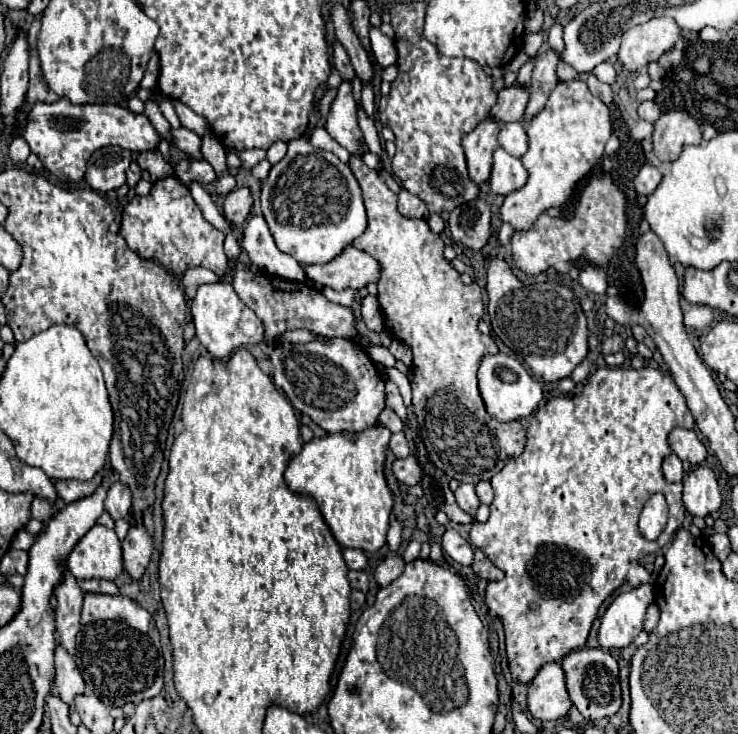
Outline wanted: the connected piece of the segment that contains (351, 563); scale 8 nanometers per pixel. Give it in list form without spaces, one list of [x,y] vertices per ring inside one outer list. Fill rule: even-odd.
[[[344,549],[344,561],[350,569],[366,569],[366,555],[360,549]]]

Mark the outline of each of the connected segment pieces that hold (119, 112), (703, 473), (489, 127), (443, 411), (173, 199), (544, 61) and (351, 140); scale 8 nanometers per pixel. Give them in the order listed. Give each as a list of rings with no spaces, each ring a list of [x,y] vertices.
[[[58,99],[56,103],[36,103],[32,107],[32,111],[28,113],[26,121],[28,121],[28,125],[22,131],[22,137],[28,141],[32,153],[36,153],[44,161],[44,167],[56,179],[60,179],[64,183],[82,181],[84,171],[86,171],[86,161],[100,147],[118,145],[118,147],[128,147],[128,151],[142,153],[148,149],[156,149],[162,139],[146,115],[136,115],[124,107],[118,107],[118,105],[74,105],[68,99]]]
[[[698,465],[684,477],[682,503],[694,517],[708,517],[722,505],[722,493],[718,479],[708,465]]]
[[[492,117],[480,121],[468,135],[464,135],[462,147],[468,159],[468,171],[472,181],[484,183],[492,171],[492,153],[498,149],[498,133],[500,123]]]
[[[350,157],[348,167],[360,183],[364,205],[368,211],[368,229],[360,235],[352,245],[370,253],[378,259],[382,277],[378,281],[378,301],[386,315],[386,327],[392,335],[402,339],[414,353],[414,383],[412,383],[412,403],[416,421],[420,427],[420,435],[424,439],[426,451],[432,463],[442,469],[450,479],[460,483],[478,483],[492,479],[510,457],[518,457],[526,445],[526,429],[520,421],[500,423],[490,417],[484,409],[484,401],[478,393],[476,371],[480,367],[482,357],[496,355],[498,345],[490,335],[482,335],[478,331],[478,321],[484,313],[482,291],[476,283],[464,285],[460,273],[444,259],[444,241],[440,235],[432,233],[426,219],[408,219],[398,211],[398,195],[392,193],[378,171],[370,169],[358,157]]]
[[[174,175],[158,179],[148,195],[136,195],[124,207],[120,235],[140,257],[156,259],[178,277],[182,277],[190,267],[212,269],[218,277],[226,277],[232,271],[224,253],[224,233],[220,233],[202,217],[202,211],[192,199],[188,185],[180,183],[180,179]]]
[[[552,49],[536,57],[536,67],[532,71],[532,81],[530,81],[530,101],[526,105],[522,123],[528,123],[534,115],[538,115],[544,109],[548,95],[558,85],[558,75],[556,75],[558,61],[560,61],[560,55]]]
[[[342,81],[338,87],[338,95],[330,107],[326,131],[344,147],[350,151],[350,155],[364,155],[368,153],[368,145],[364,141],[364,135],[358,127],[356,119],[356,101],[352,97],[352,85],[350,81]]]

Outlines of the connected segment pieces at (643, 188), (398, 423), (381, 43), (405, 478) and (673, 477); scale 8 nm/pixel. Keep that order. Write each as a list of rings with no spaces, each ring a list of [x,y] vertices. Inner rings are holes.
[[[644,165],[634,179],[634,189],[638,195],[650,195],[660,181],[662,181],[660,171],[654,165]]]
[[[385,407],[377,419],[377,425],[387,426],[392,433],[402,431],[404,423],[401,418],[389,407]]]
[[[378,27],[370,29],[370,43],[372,43],[372,51],[374,51],[374,57],[380,67],[388,67],[388,65],[396,63],[396,59],[398,59],[396,45],[392,39],[382,35]]]
[[[412,455],[410,457],[404,457],[404,459],[396,459],[392,463],[392,471],[398,477],[398,481],[400,483],[406,483],[408,487],[420,483],[420,479],[422,479],[420,465],[418,465],[418,461]]]
[[[670,455],[664,459],[662,463],[662,471],[664,471],[664,477],[672,483],[680,483],[682,477],[684,477],[684,469],[682,469],[682,461],[678,459],[678,455]]]

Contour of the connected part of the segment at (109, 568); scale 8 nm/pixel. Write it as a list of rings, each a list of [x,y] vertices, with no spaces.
[[[94,525],[70,551],[68,569],[76,579],[110,579],[122,573],[122,547],[114,529]]]

